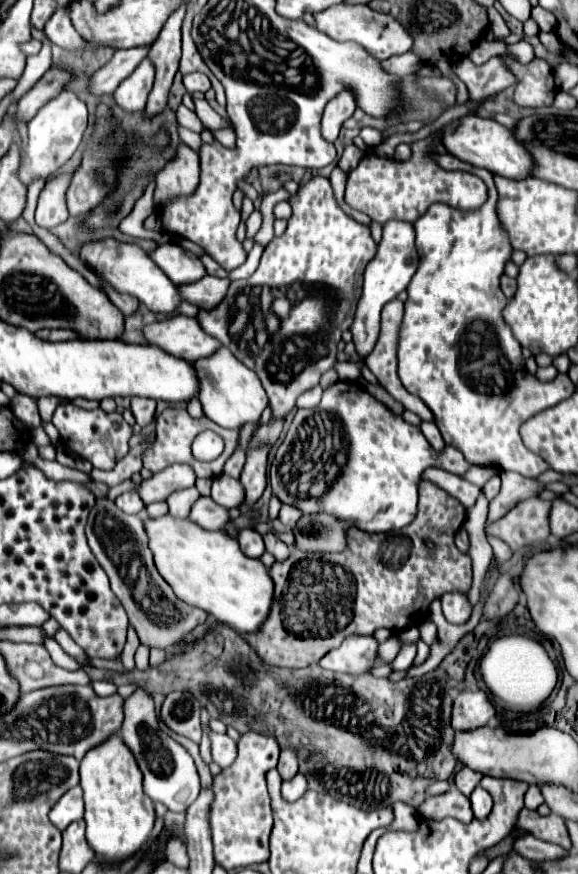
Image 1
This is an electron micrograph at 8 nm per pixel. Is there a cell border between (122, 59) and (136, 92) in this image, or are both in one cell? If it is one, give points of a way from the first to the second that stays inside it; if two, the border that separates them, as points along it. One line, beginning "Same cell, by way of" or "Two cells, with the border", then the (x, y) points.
Two cells, with the border (114, 94), (119, 84), (127, 76), (130, 76), (133, 70), (148, 57)

